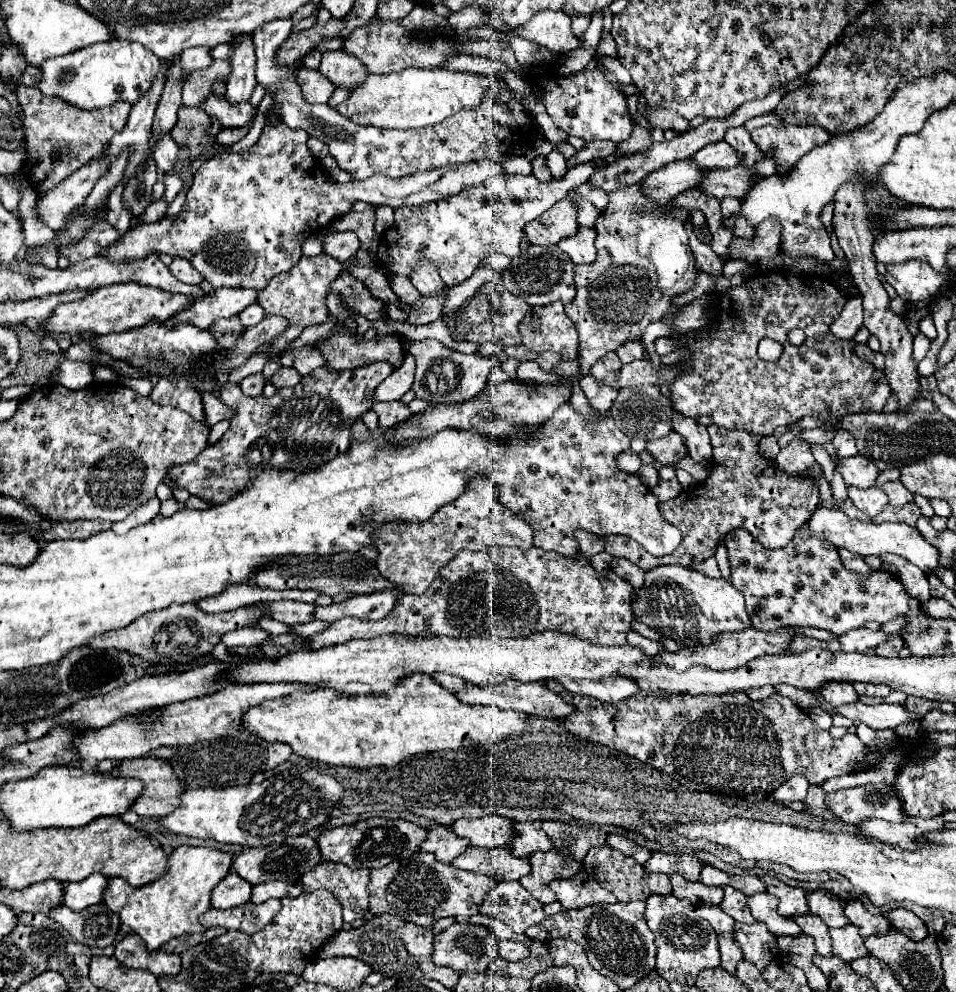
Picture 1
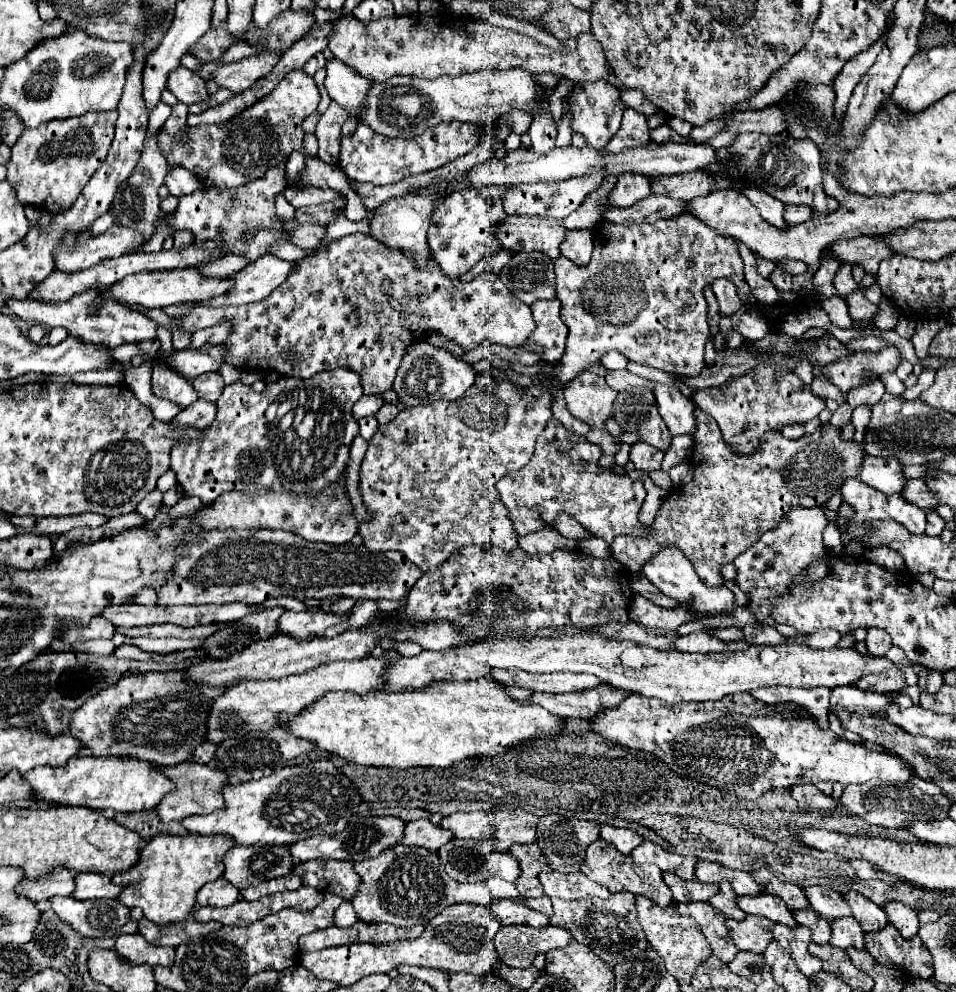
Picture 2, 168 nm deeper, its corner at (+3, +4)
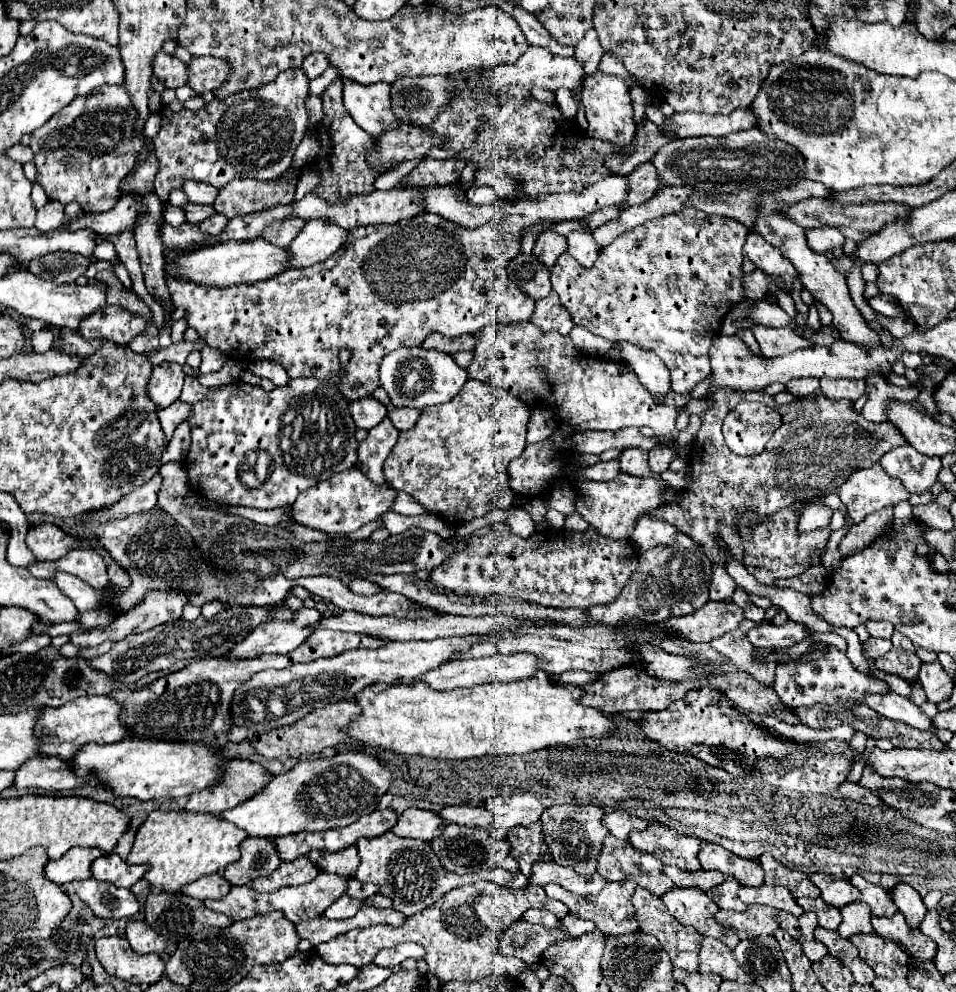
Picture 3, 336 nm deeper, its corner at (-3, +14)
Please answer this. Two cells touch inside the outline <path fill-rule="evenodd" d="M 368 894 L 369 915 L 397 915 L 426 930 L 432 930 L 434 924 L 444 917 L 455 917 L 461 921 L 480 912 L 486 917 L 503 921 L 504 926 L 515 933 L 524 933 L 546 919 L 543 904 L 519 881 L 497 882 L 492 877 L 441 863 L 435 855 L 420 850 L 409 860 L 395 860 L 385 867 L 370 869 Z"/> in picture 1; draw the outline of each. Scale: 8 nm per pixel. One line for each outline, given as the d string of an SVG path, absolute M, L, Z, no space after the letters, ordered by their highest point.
M419 850L409 860L395 860L385 867L370 869L368 913L371 916L397 915L426 930L432 930L434 924L444 917L455 917L461 921L462 918L480 913L483 899L496 884L497 881L492 877L441 863L435 855Z
M499 881L486 894L479 912L486 917L503 921L515 933L524 933L526 929L546 919L543 904L526 891L519 881Z

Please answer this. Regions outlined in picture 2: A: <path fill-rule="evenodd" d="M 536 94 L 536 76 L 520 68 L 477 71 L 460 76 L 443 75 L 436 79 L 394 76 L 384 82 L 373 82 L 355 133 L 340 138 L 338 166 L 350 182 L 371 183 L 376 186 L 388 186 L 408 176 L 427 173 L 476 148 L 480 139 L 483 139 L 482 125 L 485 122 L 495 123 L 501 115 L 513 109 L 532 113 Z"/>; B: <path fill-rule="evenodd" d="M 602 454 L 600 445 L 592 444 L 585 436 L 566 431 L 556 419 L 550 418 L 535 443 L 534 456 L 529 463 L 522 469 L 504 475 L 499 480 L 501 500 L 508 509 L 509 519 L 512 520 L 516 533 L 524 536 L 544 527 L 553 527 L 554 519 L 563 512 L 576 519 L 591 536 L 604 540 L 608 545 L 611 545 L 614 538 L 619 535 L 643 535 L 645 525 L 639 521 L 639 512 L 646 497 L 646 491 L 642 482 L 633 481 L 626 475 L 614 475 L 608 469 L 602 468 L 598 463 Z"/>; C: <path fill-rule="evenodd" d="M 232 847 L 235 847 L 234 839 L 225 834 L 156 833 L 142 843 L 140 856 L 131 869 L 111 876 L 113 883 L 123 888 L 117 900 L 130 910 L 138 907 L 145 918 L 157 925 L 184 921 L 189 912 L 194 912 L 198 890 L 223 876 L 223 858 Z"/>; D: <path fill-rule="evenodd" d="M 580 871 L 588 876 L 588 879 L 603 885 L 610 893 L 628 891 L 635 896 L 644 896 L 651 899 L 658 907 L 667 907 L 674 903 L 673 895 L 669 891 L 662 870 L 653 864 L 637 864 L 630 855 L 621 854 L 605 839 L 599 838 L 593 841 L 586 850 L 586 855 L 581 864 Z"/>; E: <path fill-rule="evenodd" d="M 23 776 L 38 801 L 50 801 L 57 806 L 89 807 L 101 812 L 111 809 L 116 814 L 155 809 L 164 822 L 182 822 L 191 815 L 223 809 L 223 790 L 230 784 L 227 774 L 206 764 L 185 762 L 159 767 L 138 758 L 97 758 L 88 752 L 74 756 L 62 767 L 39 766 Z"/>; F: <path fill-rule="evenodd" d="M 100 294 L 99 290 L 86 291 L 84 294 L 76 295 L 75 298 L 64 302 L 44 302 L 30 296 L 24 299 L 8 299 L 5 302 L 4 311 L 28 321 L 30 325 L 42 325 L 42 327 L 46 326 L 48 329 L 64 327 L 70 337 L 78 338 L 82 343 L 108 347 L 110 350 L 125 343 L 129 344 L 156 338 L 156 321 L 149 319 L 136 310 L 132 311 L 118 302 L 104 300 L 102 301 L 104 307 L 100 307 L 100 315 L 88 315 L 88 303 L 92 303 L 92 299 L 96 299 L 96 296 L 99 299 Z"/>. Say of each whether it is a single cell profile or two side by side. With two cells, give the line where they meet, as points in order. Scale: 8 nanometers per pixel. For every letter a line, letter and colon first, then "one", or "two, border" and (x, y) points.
A: two, border (359, 121), (382, 135), (401, 138), (416, 136), (443, 121), (457, 120), (481, 125)
B: one
C: one
D: one
E: two, border (160, 767), (175, 786), (162, 798), (155, 808)
F: one

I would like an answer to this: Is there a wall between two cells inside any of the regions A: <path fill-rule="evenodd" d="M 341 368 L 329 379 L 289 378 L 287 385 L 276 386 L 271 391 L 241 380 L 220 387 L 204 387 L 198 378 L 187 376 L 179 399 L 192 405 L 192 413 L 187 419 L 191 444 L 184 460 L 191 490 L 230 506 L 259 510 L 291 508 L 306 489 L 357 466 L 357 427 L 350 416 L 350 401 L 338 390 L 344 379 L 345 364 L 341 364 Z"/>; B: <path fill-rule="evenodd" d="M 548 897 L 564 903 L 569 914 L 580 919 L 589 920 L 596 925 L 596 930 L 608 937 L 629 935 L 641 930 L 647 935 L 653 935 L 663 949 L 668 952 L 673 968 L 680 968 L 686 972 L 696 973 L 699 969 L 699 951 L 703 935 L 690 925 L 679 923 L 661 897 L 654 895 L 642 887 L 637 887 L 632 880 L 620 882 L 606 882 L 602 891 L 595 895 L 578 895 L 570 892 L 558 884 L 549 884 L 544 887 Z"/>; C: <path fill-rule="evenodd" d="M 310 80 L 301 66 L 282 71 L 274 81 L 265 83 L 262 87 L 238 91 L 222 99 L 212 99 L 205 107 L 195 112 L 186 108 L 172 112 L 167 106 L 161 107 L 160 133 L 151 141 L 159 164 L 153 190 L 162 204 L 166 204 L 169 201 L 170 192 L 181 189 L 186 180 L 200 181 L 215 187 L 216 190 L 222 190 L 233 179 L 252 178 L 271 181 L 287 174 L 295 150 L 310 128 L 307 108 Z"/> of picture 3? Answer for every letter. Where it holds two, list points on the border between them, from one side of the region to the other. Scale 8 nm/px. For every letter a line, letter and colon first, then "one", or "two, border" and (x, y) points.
A: one
B: two, border (637, 887), (631, 895), (631, 902), (639, 929)
C: one

